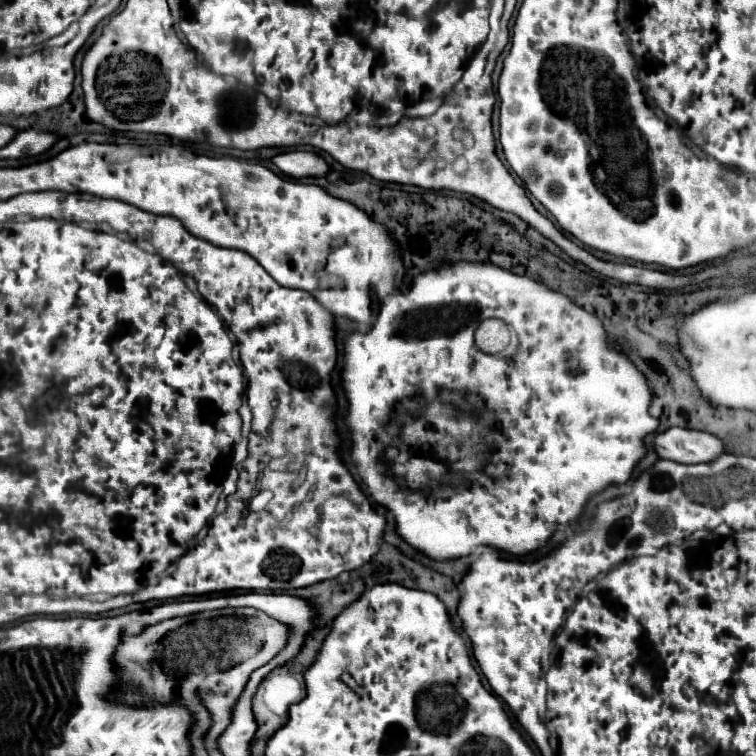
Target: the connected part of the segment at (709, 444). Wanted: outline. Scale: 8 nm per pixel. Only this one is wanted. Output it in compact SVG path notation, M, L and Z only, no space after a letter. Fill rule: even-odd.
M670 427L654 439L656 453L676 463L710 463L724 453L724 443L706 431Z

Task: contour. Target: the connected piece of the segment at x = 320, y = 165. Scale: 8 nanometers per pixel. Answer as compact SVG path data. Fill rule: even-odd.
M292 151L280 153L270 159L284 175L302 179L302 177L324 177L328 173L328 165L322 157L308 151Z

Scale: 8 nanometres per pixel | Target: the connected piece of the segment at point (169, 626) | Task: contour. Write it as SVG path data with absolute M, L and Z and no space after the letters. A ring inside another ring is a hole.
M226 607L220 611L166 619L146 627L138 635L124 635L120 639L112 655L118 683L108 691L106 699L132 707L170 703L174 699L176 681L184 681L190 675L208 677L212 679L212 693L206 693L206 709L212 717L212 725L204 735L204 745L214 747L212 741L216 741L230 723L230 707L238 701L250 673L266 665L282 649L282 645L286 645L286 637L286 625L278 625L276 619L248 607Z

